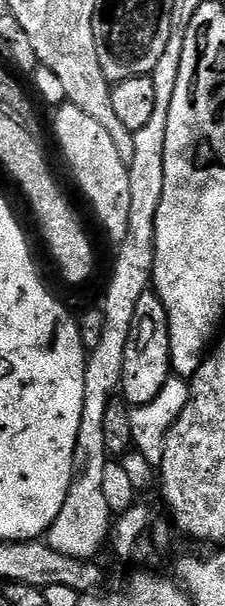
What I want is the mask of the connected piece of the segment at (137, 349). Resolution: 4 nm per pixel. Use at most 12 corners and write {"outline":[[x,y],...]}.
{"outline":[[141,294],[125,346],[122,399],[153,402],[172,379],[169,318]]}

